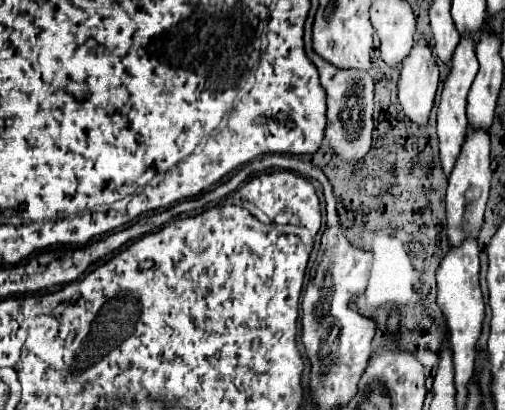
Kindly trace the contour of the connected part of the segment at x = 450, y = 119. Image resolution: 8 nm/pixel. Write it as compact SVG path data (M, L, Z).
M461 35L459 47L455 49L455 55L451 57L451 69L449 69L447 79L445 79L439 109L437 109L437 133L439 133L439 149L441 149L441 163L443 163L445 175L451 173L455 159L461 151L463 137L467 135L467 127L469 127L467 115L465 115L467 93L469 93L469 87L471 87L471 83L477 75L477 69L479 69L479 63L477 63L477 57L475 57L475 41L473 41L473 37L463 39L463 35Z

